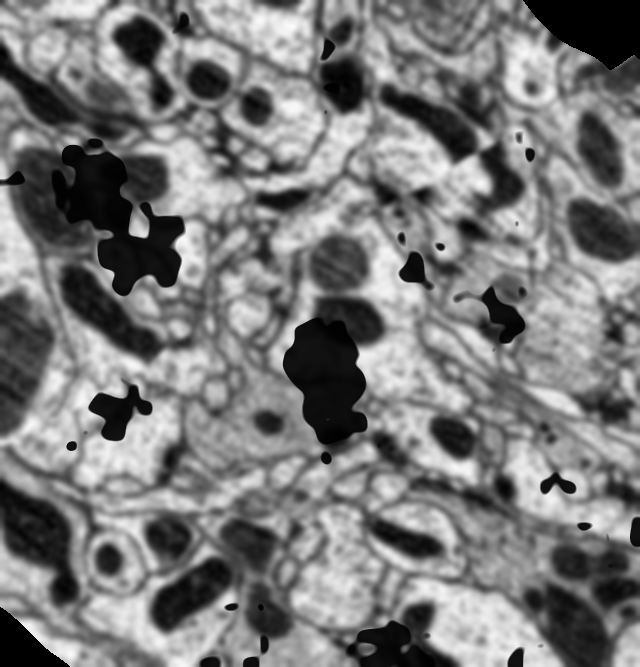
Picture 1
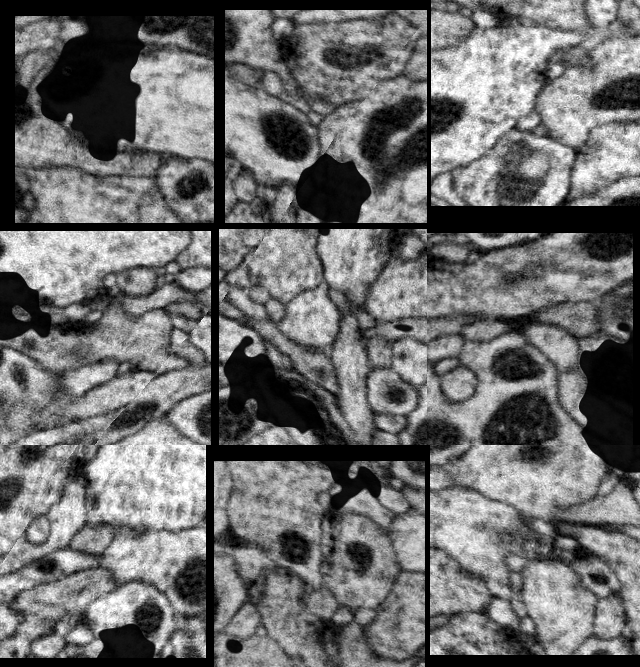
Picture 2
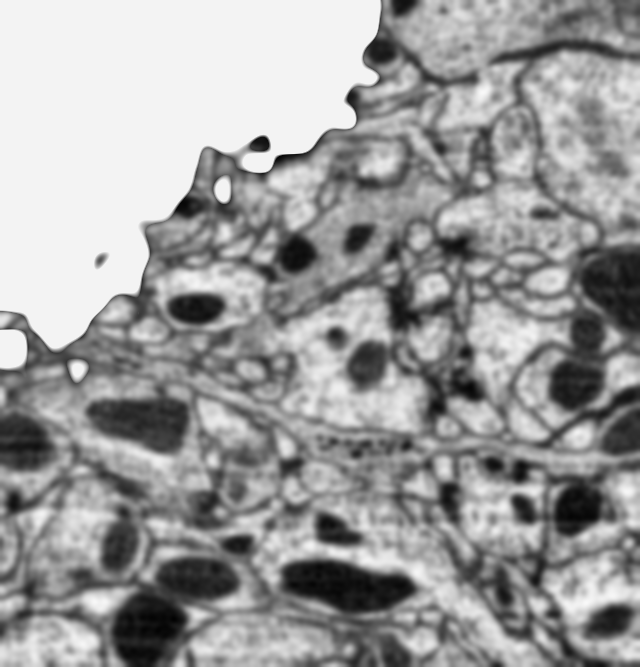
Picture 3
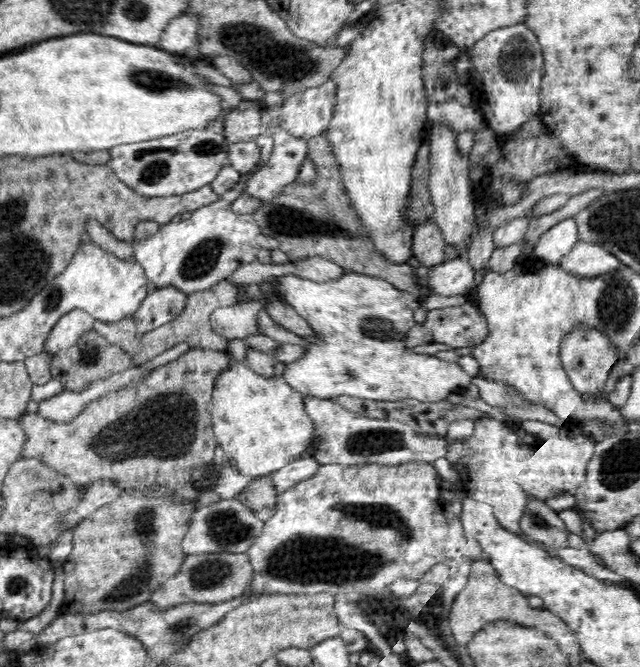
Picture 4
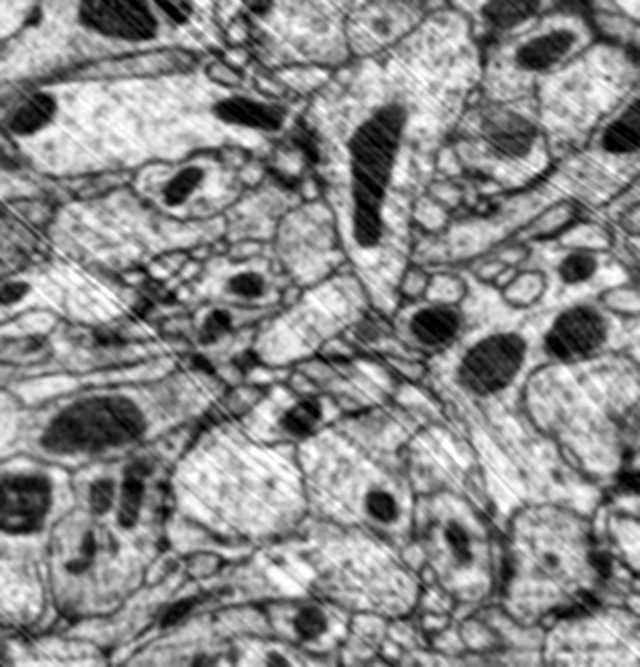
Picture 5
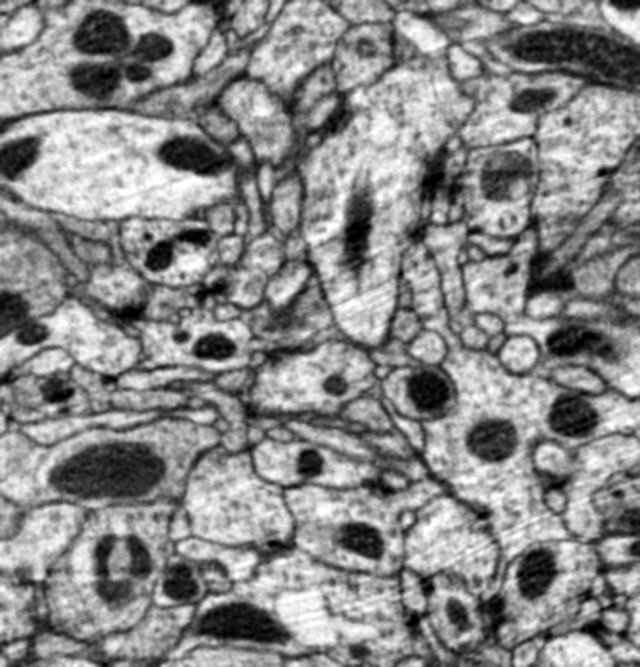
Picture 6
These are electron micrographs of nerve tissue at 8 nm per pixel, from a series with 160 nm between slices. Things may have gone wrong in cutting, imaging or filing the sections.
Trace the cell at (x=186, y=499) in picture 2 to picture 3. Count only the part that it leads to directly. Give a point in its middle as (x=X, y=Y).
(x=234, y=433)

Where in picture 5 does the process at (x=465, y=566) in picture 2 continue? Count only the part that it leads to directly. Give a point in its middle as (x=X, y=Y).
(x=484, y=372)

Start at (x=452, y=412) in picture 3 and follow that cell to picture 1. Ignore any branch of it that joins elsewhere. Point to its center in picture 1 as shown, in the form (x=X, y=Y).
(x=167, y=178)

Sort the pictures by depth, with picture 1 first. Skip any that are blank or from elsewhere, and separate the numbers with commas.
1, 3, 4, 6, 5, 2

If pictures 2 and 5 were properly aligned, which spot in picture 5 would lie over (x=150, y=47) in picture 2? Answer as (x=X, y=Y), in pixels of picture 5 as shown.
(x=115, y=59)

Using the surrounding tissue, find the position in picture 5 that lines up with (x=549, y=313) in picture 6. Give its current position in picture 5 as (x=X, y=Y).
(x=571, y=247)

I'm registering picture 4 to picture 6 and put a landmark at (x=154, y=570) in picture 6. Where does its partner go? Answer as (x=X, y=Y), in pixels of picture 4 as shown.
(x=185, y=527)

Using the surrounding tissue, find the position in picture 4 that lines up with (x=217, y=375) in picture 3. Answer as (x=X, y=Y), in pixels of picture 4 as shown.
(x=220, y=337)

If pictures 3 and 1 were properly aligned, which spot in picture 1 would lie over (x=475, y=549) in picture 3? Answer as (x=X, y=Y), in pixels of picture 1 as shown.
(x=335, y=109)

